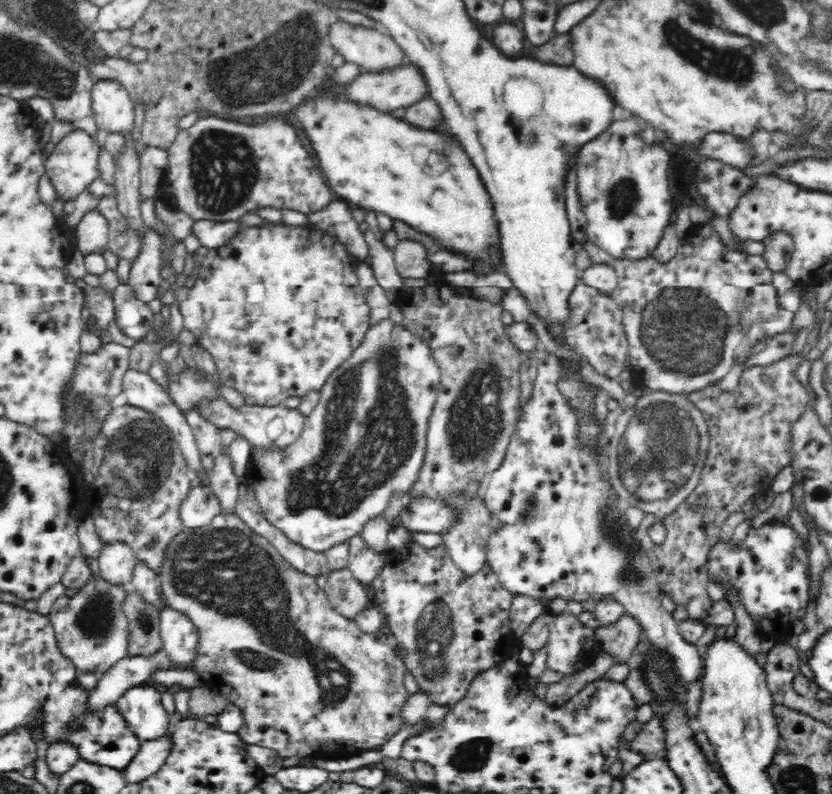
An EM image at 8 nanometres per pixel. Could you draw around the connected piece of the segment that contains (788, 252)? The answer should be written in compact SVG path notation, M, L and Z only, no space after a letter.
M781 231L771 232L764 241L764 260L768 268L774 272L784 272L794 254L793 238Z

